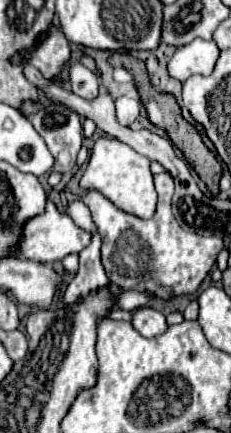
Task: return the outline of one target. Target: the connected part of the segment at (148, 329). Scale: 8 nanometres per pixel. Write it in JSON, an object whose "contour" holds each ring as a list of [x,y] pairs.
{"contour":[[[139,307],[135,313],[131,313],[129,321],[143,337],[155,337],[167,329],[165,315],[161,311],[155,311],[151,307]]]}

